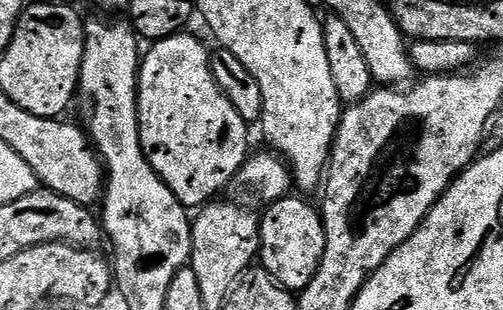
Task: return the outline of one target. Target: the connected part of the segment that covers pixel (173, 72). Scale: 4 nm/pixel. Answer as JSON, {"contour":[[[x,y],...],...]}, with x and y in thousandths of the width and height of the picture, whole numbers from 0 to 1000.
{"contour":[[[354,110],[310,132],[298,168],[286,171],[280,226],[272,235],[272,352],[276,355],[276,445],[300,535],[332,587],[340,626],[356,639],[370,674],[392,677],[417,655],[429,619],[457,603],[463,568],[485,535],[497,500],[497,403],[459,342],[435,290],[423,248],[417,158],[408,158],[384,116]]]}

